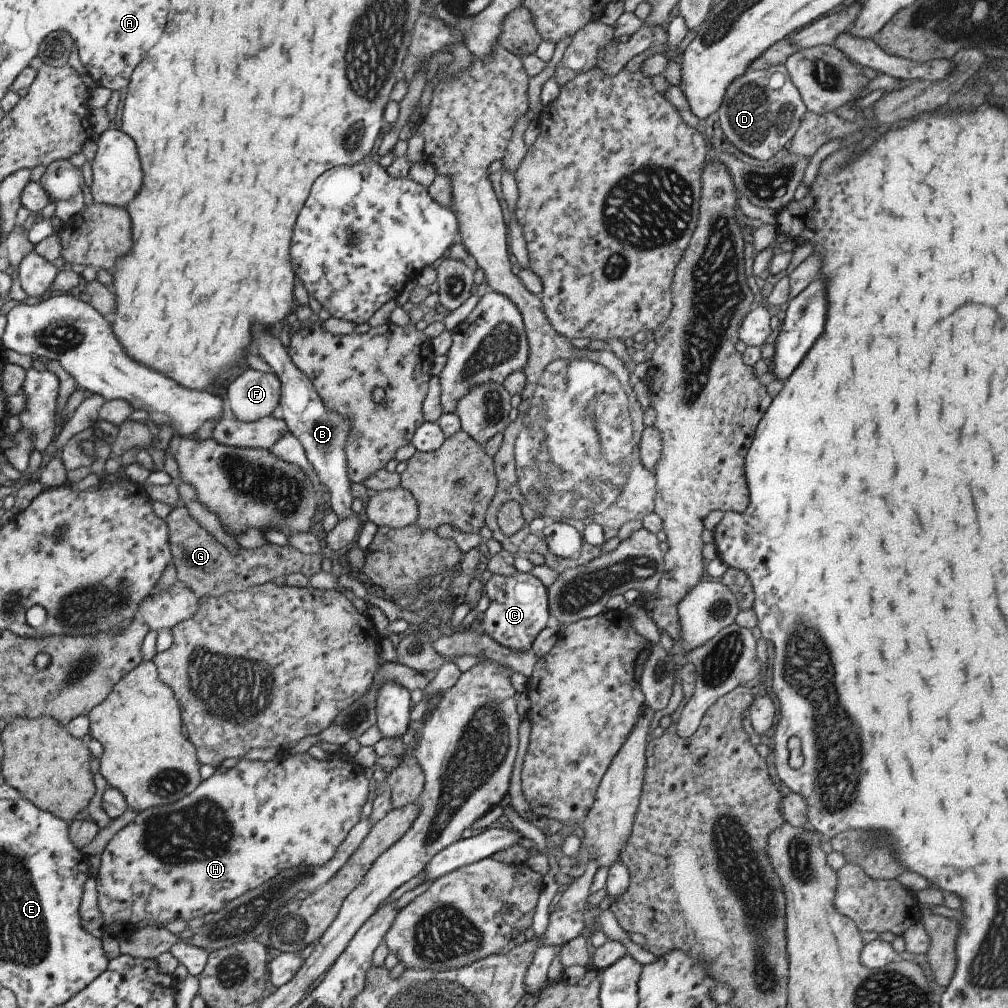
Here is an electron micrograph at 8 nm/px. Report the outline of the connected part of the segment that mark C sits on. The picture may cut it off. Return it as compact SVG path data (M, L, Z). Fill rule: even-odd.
M516 571L511 576L493 573L485 582L484 588L485 595L489 598L489 606L481 614L481 621L477 625L481 632L513 652L530 650L537 634L551 624L547 591L543 584L530 573Z

